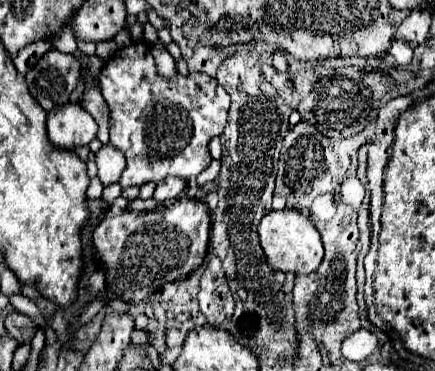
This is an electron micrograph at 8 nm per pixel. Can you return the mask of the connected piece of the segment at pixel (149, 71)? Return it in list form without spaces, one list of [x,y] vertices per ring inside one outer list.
[[[134,41],[132,45],[120,49],[118,57],[114,55],[104,65],[99,81],[103,98],[110,107],[110,143],[126,155],[126,171],[120,177],[122,187],[140,187],[148,181],[158,183],[168,175],[188,181],[190,177],[198,177],[198,173],[210,165],[212,157],[208,143],[212,137],[222,135],[230,107],[230,95],[222,85],[218,85],[216,79],[206,73],[188,73],[186,77],[174,75],[174,79],[166,79],[158,75],[148,45],[144,41]]]

